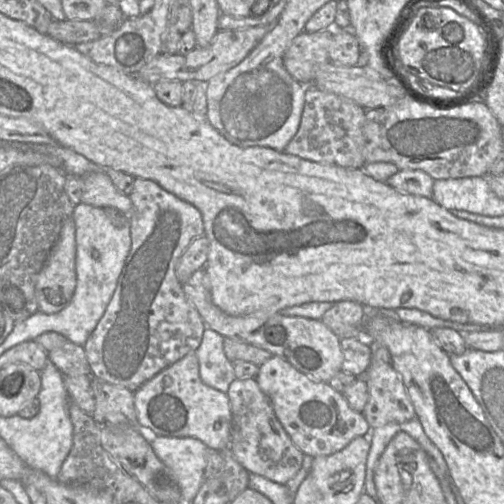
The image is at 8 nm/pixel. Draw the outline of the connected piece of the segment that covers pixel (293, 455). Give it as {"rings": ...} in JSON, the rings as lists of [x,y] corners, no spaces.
{"rings":[[[237,378],[226,392],[232,411],[230,451],[234,458],[250,473],[261,475],[275,483],[285,485],[300,470],[304,453],[298,449],[277,419],[269,398],[259,388],[255,378]]]}

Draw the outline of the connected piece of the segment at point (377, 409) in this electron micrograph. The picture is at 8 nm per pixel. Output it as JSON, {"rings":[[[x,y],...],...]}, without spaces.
{"rings":[[[371,362],[364,376],[368,401],[362,414],[371,430],[391,422],[404,423],[415,417],[402,377],[390,362]]]}

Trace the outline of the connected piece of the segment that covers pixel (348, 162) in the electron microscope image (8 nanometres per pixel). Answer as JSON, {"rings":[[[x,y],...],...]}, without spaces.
{"rings":[[[314,84],[307,85],[298,131],[283,152],[313,162],[363,169],[366,164],[363,158],[366,110],[345,97],[322,91]]]}

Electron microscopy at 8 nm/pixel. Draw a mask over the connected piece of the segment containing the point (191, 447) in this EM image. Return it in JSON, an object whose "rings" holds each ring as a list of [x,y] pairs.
{"rings":[[[157,436],[151,447],[175,476],[183,501],[192,502],[204,482],[208,447],[196,438],[167,436]]]}

